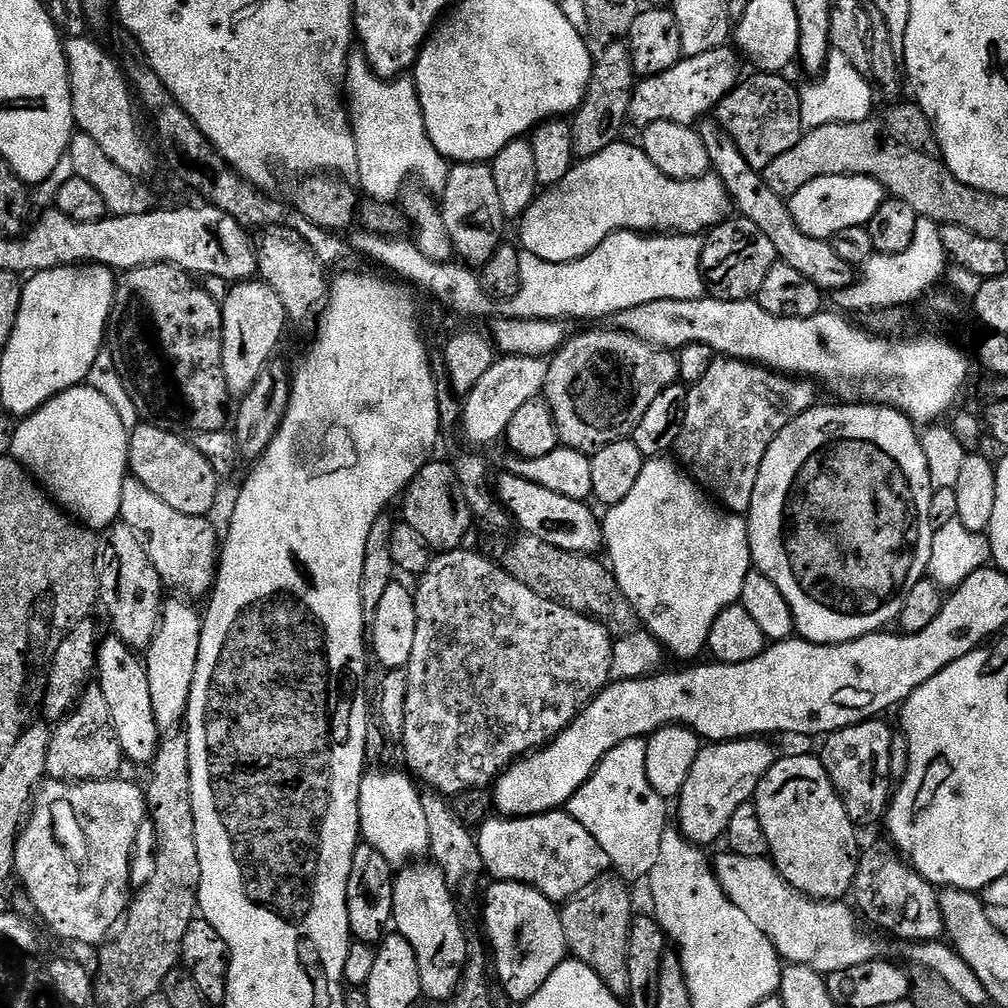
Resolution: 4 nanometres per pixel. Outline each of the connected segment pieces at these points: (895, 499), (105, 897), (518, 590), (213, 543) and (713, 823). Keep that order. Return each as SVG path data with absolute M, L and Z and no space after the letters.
M859 402L860 404L828 404L817 406L808 412L803 412L798 418L794 418L788 425L781 430L778 438L774 438L774 442L770 442L770 450L766 450L766 458L762 458L762 470L758 470L758 486L754 486L754 498L750 510L746 513L748 521L748 541L750 542L750 550L752 551L752 563L755 571L766 574L770 578L770 582L774 582L774 586L778 586L778 590L782 590L782 598L786 598L786 602L792 611L792 617L796 623L796 632L799 639L809 640L815 644L841 644L842 642L850 642L857 640L863 636L868 636L872 632L878 632L889 627L888 623L895 621L902 610L902 602L906 602L906 594L910 594L910 590L914 587L914 582L925 579L928 563L930 562L930 550L932 549L933 529L930 526L930 502L934 491L931 480L930 470L927 469L926 454L923 453L921 444L921 433L918 431L917 425L913 424L903 412L899 412L897 408L889 408L888 405L879 402Z
M113 778L110 780L77 780L69 782L67 780L49 779L40 785L36 799L32 806L32 813L24 822L24 827L20 830L20 837L16 839L16 866L15 875L20 876L24 883L24 888L28 891L28 896L32 899L32 904L36 907L41 918L57 932L64 940L73 940L76 944L96 944L100 946L109 939L110 933L121 923L122 917L128 909L130 903L130 891L128 892L128 879L132 876L132 847L136 844L136 839L140 836L140 827L145 827L146 817L149 815L146 792L132 780L120 780Z
M464 551L433 555L432 561L418 578L417 584L420 585L415 585L414 588L418 630L414 630L414 650L410 650L410 662L407 666L410 690L406 690L406 726L402 737L404 760L409 768L407 771L421 785L428 784L424 786L445 798L453 798L462 791L470 791L471 788L487 789L504 769L516 763L520 757L543 748L559 732L566 730L566 726L574 722L577 714L612 680L614 637L599 620L534 594L530 586L518 582L518 578L505 572L495 559L487 560L476 552Z
M128 478L122 486L120 520L130 526L138 542L142 542L142 550L146 550L154 570L158 570L165 589L172 591L173 588L176 591L173 593L184 598L204 598L211 593L218 571L222 540L219 535L216 537L216 528L208 516L178 514L178 510L166 506L158 494L150 494L142 482Z
M764 738L743 740L722 740L701 747L694 766L690 766L690 778L682 786L678 797L680 805L674 808L674 816L680 819L678 831L691 844L705 846L715 840L725 839L730 818L738 811L738 806L749 803L756 795L758 782L774 766L778 751Z

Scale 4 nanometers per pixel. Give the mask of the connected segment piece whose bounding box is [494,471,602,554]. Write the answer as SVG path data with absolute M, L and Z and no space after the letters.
M510 471L503 475L495 477L494 491L521 533L542 538L542 542L550 542L550 546L558 546L558 550L585 554L601 551L602 524L585 501L566 498L566 494L554 494L554 490L546 490L546 486L538 486L538 482L530 482Z

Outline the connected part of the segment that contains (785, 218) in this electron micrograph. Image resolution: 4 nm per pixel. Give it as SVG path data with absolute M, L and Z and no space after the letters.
M712 118L705 119L699 125L698 131L702 138L702 146L706 146L706 154L710 154L714 175L724 184L724 189L731 197L735 211L743 219L754 222L754 226L758 226L758 230L762 230L762 234L770 238L777 257L783 263L794 266L794 270L799 270L801 274L806 274L806 278L810 278L810 282L814 282L822 290L828 290L828 288L839 290L852 283L853 265L838 258L838 254L834 254L829 241L815 240L800 231L798 222L794 222L785 197L776 196L774 190L766 186L763 175L752 168L750 162L746 162L746 158L742 158L742 150L738 150L734 138L730 138L730 134L719 122Z

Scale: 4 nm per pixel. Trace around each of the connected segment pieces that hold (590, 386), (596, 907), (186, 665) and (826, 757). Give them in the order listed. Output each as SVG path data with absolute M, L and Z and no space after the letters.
M615 326L584 332L581 336L565 339L564 345L548 360L543 399L548 401L558 438L565 448L594 453L610 442L629 439L632 431L642 422L642 414L650 410L650 402L680 380L676 352L655 348L650 342L622 332Z
M608 874L583 888L578 895L563 901L560 908L562 930L566 930L569 953L590 966L590 970L602 978L610 994L621 998L627 997L630 990L628 939L634 919L632 896L627 887L629 885L623 879Z
M184 598L165 599L164 607L160 609L160 624L156 628L152 643L146 649L150 702L154 702L156 725L164 734L179 729L176 727L185 723L194 670L198 666L198 650L202 646L204 621L201 613L196 613L188 604L191 603Z
M883 719L863 720L861 724L851 724L842 730L831 733L823 741L824 749L818 752L822 766L838 794L842 798L842 806L846 806L846 814L850 814L853 824L876 824L885 819L889 803L894 795L894 781L890 774L890 742L893 729L883 724Z

